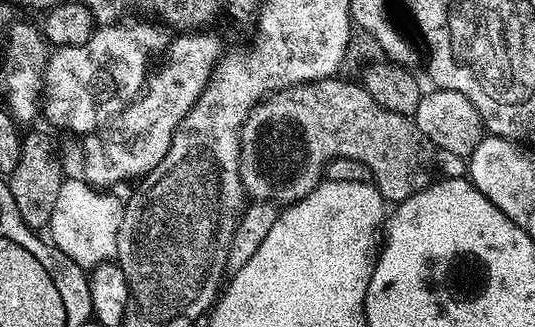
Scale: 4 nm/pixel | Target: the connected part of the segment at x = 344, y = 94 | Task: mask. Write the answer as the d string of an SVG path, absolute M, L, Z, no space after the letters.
M328 78L326 80L310 80L307 84L293 84L290 88L280 88L277 92L272 92L269 96L264 96L259 103L251 107L243 119L243 126L239 133L239 147L247 150L247 148L255 148L255 195L256 201L267 201L268 204L276 206L286 206L294 204L296 200L305 198L312 192L314 188L324 179L327 171L327 163L335 160L339 156L341 158L353 158L359 160L365 166L369 166L371 171L371 179L379 193L382 194L384 201L397 205L405 198L409 198L413 194L417 194L421 189L427 187L433 180L433 145L430 140L423 136L421 130L415 124L414 119L410 116L402 116L401 114L393 114L389 110L385 110L381 106L377 106L377 102L373 102L373 98L363 88L362 83L355 82L350 84L347 80L339 80L340 78Z

